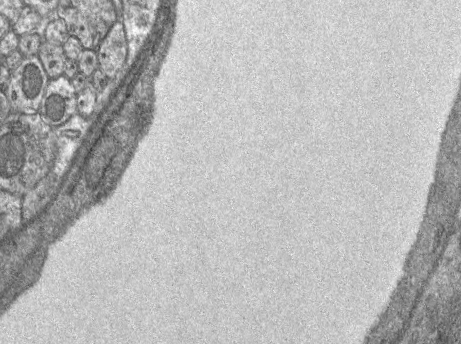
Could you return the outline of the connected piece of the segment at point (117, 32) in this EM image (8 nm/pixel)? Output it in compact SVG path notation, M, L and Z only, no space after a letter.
M121 20L116 21L97 49L98 68L107 78L113 78L127 57L127 40Z

